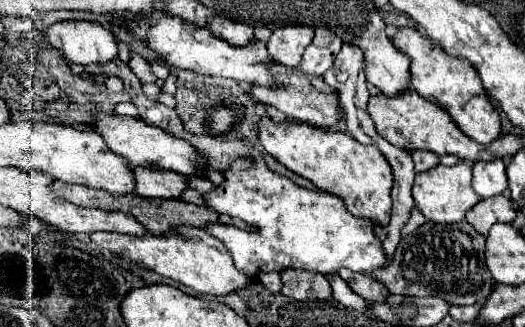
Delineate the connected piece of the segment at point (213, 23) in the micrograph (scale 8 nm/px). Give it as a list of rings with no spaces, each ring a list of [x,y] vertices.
[[[222,16],[208,18],[208,30],[212,30],[218,38],[226,40],[232,46],[248,46],[254,42],[254,32],[250,26],[226,20]]]

